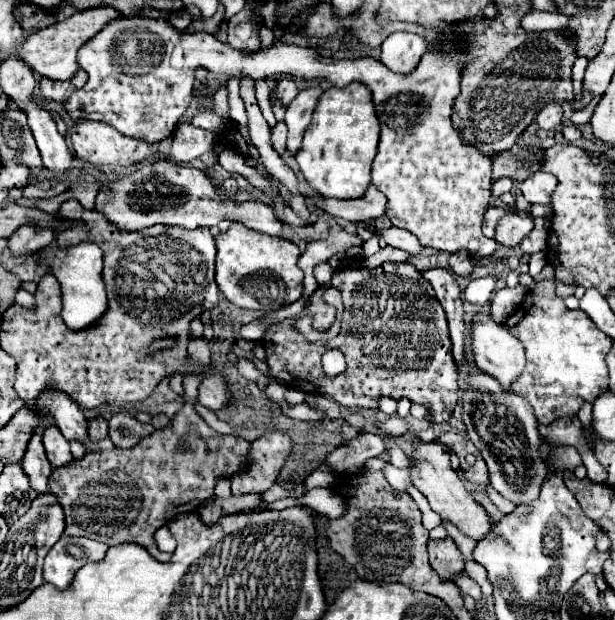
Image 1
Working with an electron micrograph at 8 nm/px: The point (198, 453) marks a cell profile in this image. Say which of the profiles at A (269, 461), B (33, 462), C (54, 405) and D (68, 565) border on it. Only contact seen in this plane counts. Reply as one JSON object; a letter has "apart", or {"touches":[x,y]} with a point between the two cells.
{"A":{"touches":[248,462]},"B":{"touches":[48,480]},"C":{"touches":[100,450]},"D":{"touches":[87,538]}}

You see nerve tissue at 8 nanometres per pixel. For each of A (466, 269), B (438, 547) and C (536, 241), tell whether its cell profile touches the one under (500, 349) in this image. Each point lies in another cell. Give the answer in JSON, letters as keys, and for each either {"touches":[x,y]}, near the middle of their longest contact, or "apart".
{"A":"apart","B":"apart","C":"apart"}

